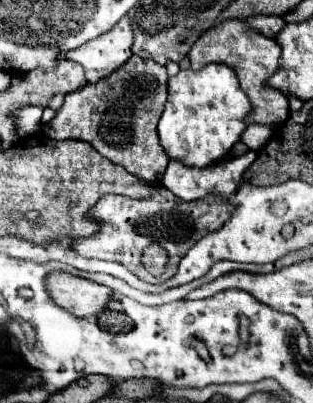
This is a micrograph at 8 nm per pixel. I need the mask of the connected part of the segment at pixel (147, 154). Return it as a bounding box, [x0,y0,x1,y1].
[42,55,170,183]

